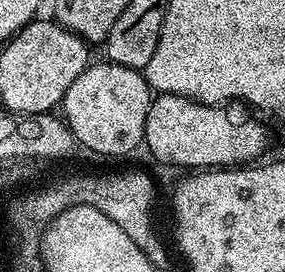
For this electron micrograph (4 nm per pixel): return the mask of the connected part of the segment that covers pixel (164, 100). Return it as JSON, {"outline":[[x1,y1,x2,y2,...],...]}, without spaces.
{"outline":[[158,95,150,100,145,150,150,150,162,163,190,167,186,169,225,169,253,164,266,151,266,131,258,123,246,123,245,113,238,105,211,105,179,95]]}

